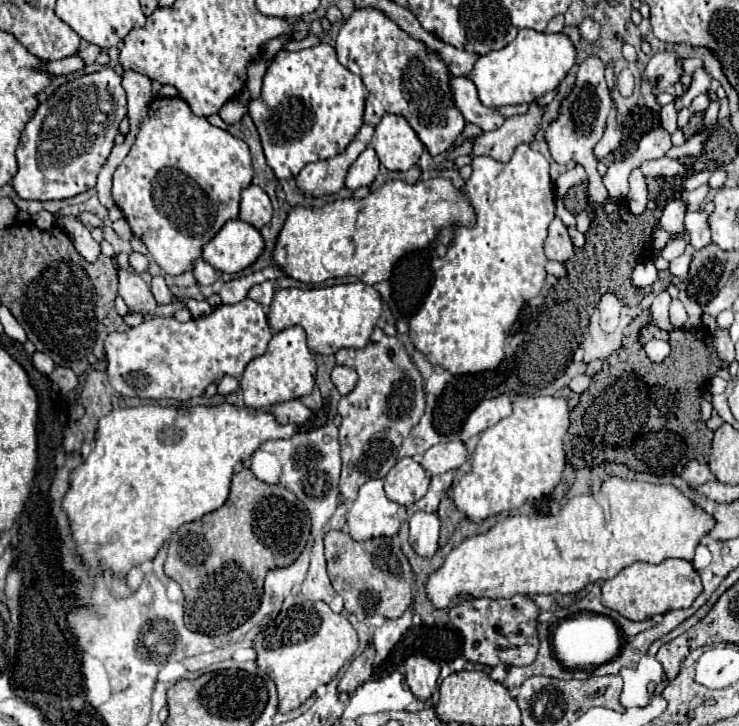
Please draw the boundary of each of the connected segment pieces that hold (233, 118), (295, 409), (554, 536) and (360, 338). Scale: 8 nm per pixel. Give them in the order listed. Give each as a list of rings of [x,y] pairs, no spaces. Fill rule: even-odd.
[[[240,99],[228,101],[228,103],[218,111],[218,115],[222,117],[222,121],[228,123],[228,125],[240,121],[244,113],[248,113],[248,101],[240,101]]]
[[[292,399],[292,401],[284,401],[272,407],[272,413],[276,415],[276,419],[280,423],[296,423],[302,425],[312,417],[312,409],[306,407],[300,399]]]
[[[610,477],[602,483],[598,493],[572,497],[558,515],[506,517],[504,521],[496,523],[488,533],[464,539],[446,555],[444,565],[428,577],[426,593],[436,609],[446,609],[460,593],[466,593],[472,599],[512,599],[512,595],[516,593],[576,593],[588,583],[616,577],[624,567],[636,561],[662,563],[670,557],[692,561],[700,539],[708,535],[714,525],[716,521],[712,519],[712,515],[692,503],[674,485],[654,485]]]
[[[356,281],[356,283],[346,283],[346,285],[342,283],[332,287],[280,289],[274,295],[274,301],[270,305],[268,321],[270,321],[270,327],[276,331],[282,331],[292,325],[304,327],[308,335],[308,347],[314,353],[330,355],[344,347],[364,349],[380,319],[380,313],[382,313],[380,293],[372,285]]]

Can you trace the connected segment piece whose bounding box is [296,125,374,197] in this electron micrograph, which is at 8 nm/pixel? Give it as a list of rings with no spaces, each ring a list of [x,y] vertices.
[[[362,125],[358,135],[354,137],[354,141],[348,145],[348,149],[342,155],[336,155],[334,159],[328,159],[328,161],[308,163],[296,177],[298,191],[304,193],[306,197],[338,193],[344,187],[348,167],[368,147],[372,135],[374,135],[374,127]]]

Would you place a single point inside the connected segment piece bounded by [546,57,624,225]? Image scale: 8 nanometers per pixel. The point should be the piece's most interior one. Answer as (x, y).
(583, 115)

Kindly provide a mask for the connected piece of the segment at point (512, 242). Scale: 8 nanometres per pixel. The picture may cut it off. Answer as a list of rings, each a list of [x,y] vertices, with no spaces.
[[[520,145],[508,163],[500,163],[492,157],[474,157],[472,169],[472,177],[466,181],[464,191],[478,215],[476,225],[458,227],[458,235],[448,247],[448,253],[430,261],[434,283],[420,309],[408,319],[408,335],[414,347],[432,365],[440,365],[454,375],[496,369],[504,359],[504,343],[520,309],[536,297],[546,283],[544,267],[548,259],[542,245],[548,235],[548,225],[554,219],[554,183],[550,179],[548,161],[542,153],[532,151],[528,145]]]

